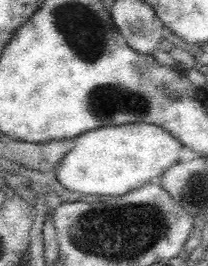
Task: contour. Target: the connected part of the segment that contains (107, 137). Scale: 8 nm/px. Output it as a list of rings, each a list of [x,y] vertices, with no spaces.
[[[120,124],[112,128],[96,128],[77,136],[74,147],[56,167],[60,184],[72,192],[122,196],[148,184],[152,178],[162,178],[179,161],[183,145],[168,131],[155,124]]]

